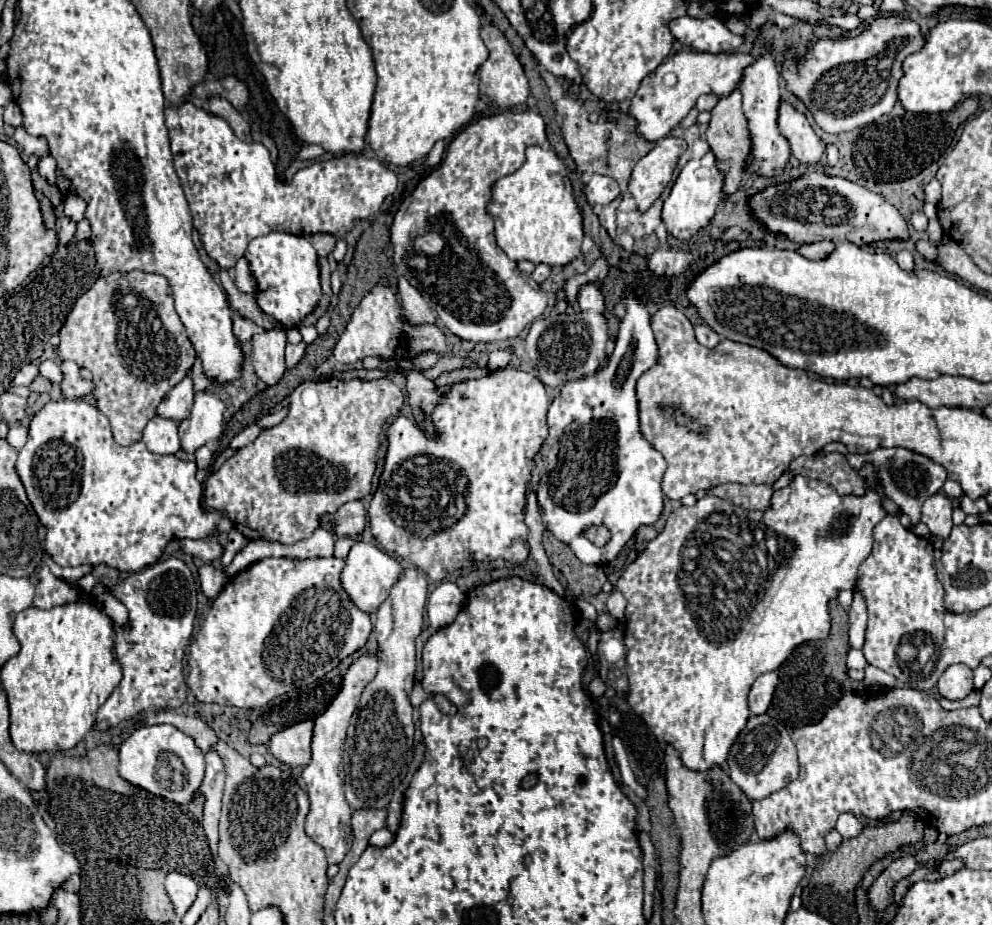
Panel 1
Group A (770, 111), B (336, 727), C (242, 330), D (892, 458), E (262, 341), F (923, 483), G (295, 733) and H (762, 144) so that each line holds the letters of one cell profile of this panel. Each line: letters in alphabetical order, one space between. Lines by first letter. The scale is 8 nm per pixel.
A H
B
C
D F
E
G

